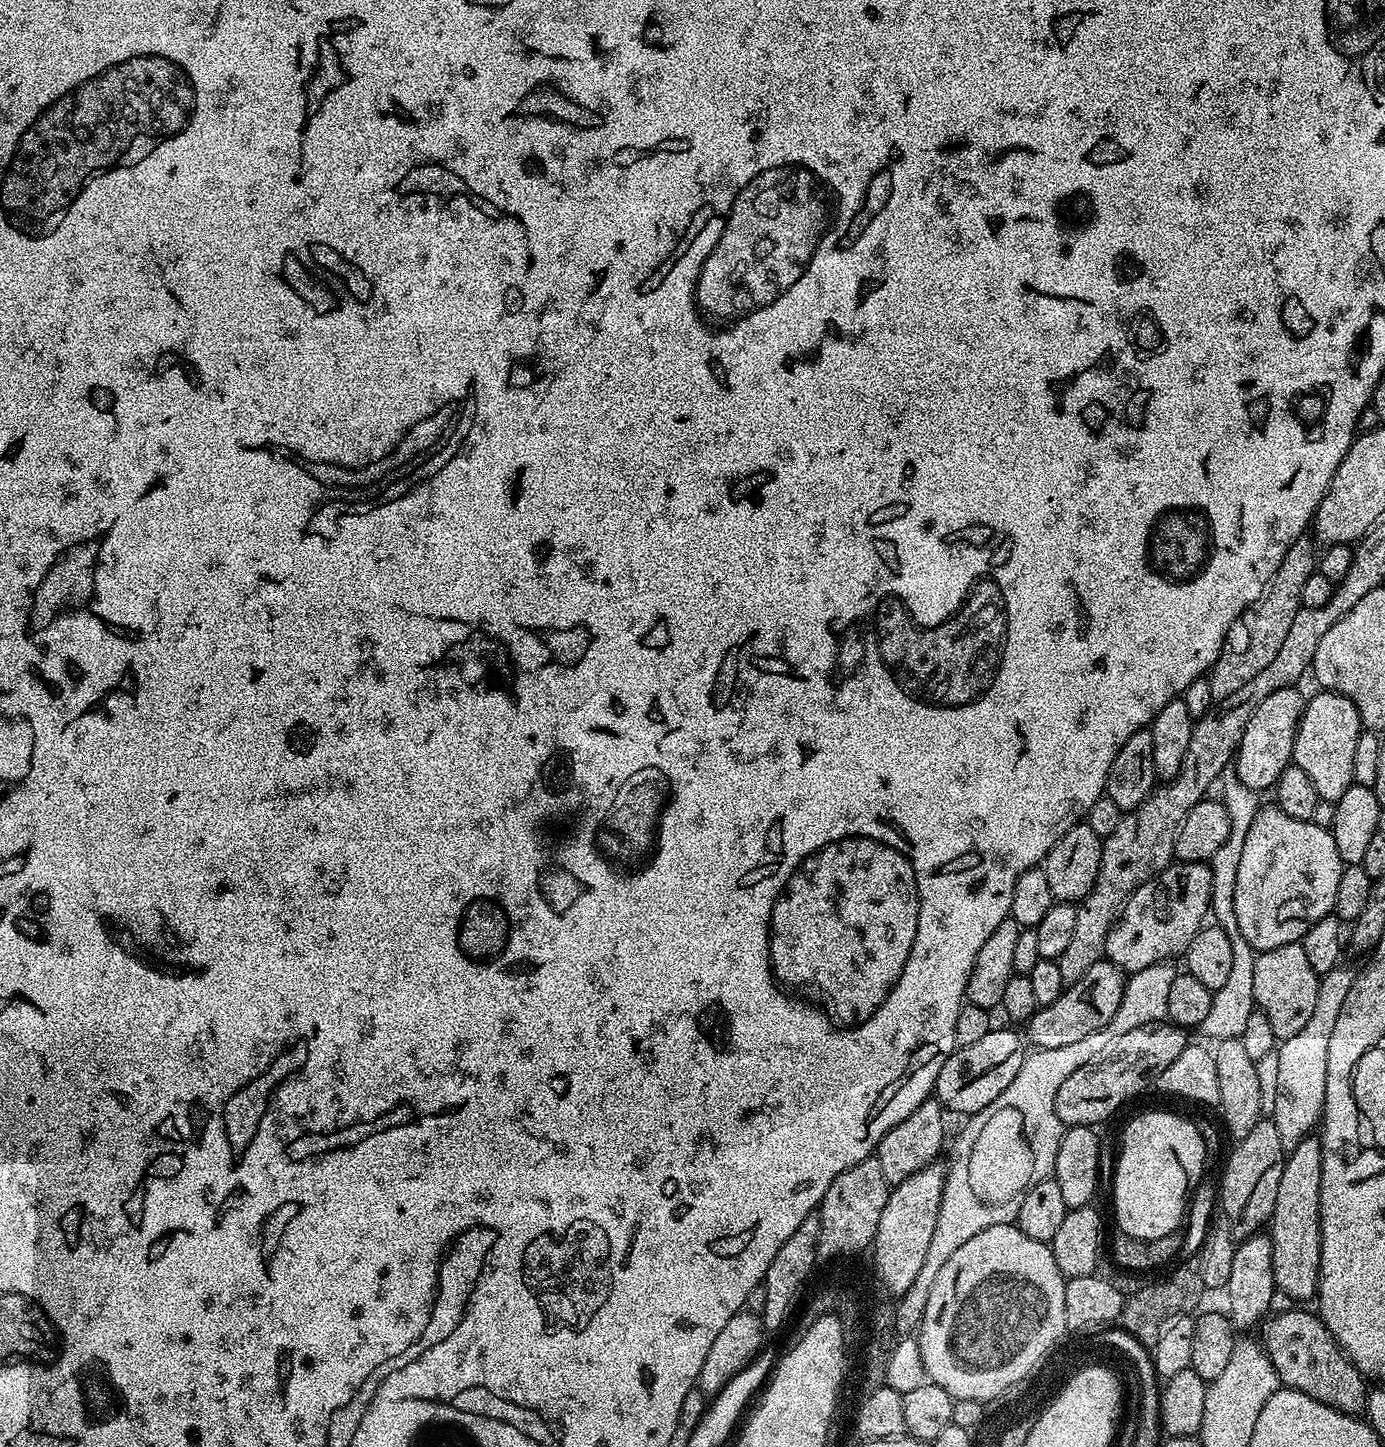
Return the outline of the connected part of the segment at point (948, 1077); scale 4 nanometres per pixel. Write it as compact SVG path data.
M999 1028L988 1032L986 1038L981 1038L979 1042L970 1042L970 1046L965 1048L957 1047L956 1051L950 1054L950 1058L946 1058L936 1079L934 1096L949 1113L975 1114L986 1110L990 1106L990 1102L994 1102L994 1098L998 1098L998 1094L1002 1094L1002 1090L1006 1090L1006 1086L1010 1086L1010 1082L1014 1082L1014 1078L1018 1078L1018 1070L1022 1070L1022 1062L1026 1055L1025 1041L1022 1036L1022 1041L1020 1041L1018 1033L1011 1032L1008 1028Z

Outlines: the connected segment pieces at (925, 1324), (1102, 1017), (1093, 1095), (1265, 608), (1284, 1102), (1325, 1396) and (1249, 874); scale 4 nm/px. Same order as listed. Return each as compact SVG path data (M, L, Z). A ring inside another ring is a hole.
M1015 1223L990 1226L986 1230L974 1234L974 1238L970 1238L970 1242L958 1246L958 1250L954 1250L954 1254L950 1254L946 1266L942 1266L942 1270L938 1270L938 1278L934 1278L934 1286L930 1286L930 1294L926 1298L926 1310L920 1319L918 1329L918 1341L922 1360L925 1362L927 1379L948 1391L954 1401L983 1400L985 1402L993 1398L992 1392L1000 1392L1000 1388L1004 1388L1004 1384L1013 1384L1015 1380L1020 1380L1020 1376L1024 1376L1024 1372L1028 1372L1028 1368L1032 1368L1032 1364L1036 1364L1036 1360L1041 1360L1043 1353L1048 1349L1048 1344L1054 1344L1057 1336L1060 1335L1066 1318L1065 1283L1064 1275L1058 1270L1058 1262L1054 1262L1051 1247L1034 1238L1026 1238L1026 1234L1022 1234L1022 1230L1016 1227Z
M1107 958L1094 962L1086 974L1082 974L1080 980L1075 980L1073 984L1067 985L1064 992L1055 1002L1050 1002L1039 1008L1036 1013L1026 1022L1028 1028L1027 1039L1033 1040L1036 1048L1057 1048L1058 1046L1071 1046L1073 1042L1078 1042L1098 1030L1107 1028L1108 1024L1118 1014L1118 1006L1124 997L1124 985L1126 983L1126 974L1118 966L1114 966Z
M1159 1020L1134 1026L1134 1030L1126 1030L1126 1034L1111 1037L1102 1054L1090 1058L1086 1066L1078 1066L1078 1070L1074 1070L1074 1074L1070 1074L1070 1078L1066 1078L1066 1082L1058 1086L1058 1098L1054 1098L1054 1110L1060 1123L1065 1126L1078 1124L1100 1126L1103 1120L1110 1119L1127 1100L1132 1100L1139 1092L1146 1091L1151 1080L1153 1083L1154 1078L1160 1077L1162 1070L1166 1070L1166 1066L1170 1066L1170 1062L1174 1062L1174 1058L1178 1058L1178 1054L1182 1054L1182 1050L1188 1047L1190 1043L1188 1036L1189 1033L1178 1025Z
M1308 534L1300 536L1294 542L1294 546L1286 550L1286 558L1282 558L1278 570L1274 570L1262 594L1230 626L1220 657L1216 659L1206 676L1213 701L1219 702L1234 694L1234 690L1242 690L1242 686L1270 666L1271 660L1278 655L1278 649L1281 648L1290 625L1294 622L1294 614L1298 614L1302 606L1302 590L1306 580L1317 571L1317 568L1317 541Z
M1338 966L1325 974L1318 990L1318 1006L1314 1006L1314 1014L1310 1017L1308 1027L1298 1030L1294 1038L1279 1041L1274 1053L1276 1093L1273 1096L1271 1093L1270 1096L1270 1118L1274 1126L1278 1126L1278 1135L1286 1150L1298 1146L1302 1138L1313 1135L1324 1115L1326 1058L1330 1054L1330 1037L1334 1034L1334 1022L1338 1022L1342 1002L1346 1002L1346 994L1350 994L1354 979L1353 969L1344 967Z
M1315 1311L1278 1312L1269 1315L1259 1329L1259 1343L1277 1371L1279 1383L1293 1388L1347 1416L1360 1416L1368 1406L1369 1381L1340 1349Z
M1275 806L1261 807L1260 812L1254 818L1254 826L1250 826L1250 834L1246 834L1246 842L1242 849L1242 862L1238 862L1238 882L1234 886L1234 914L1238 918L1236 927L1238 936L1241 936L1250 947L1256 948L1257 953L1274 950L1278 946L1301 943L1306 930L1310 930L1310 926L1314 926L1314 922L1333 915L1338 898L1338 882L1342 879L1345 867L1346 865L1340 860L1338 846L1334 846L1334 838L1329 829L1318 826L1310 820L1290 818L1290 814L1282 814L1282 810Z

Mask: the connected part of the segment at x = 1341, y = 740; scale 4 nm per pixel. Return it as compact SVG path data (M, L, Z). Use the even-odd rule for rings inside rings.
M1327 690L1317 693L1317 696L1307 697L1294 738L1292 763L1310 777L1310 782L1314 782L1314 790L1318 790L1321 800L1335 802L1354 782L1354 745L1358 743L1362 725L1350 698Z

